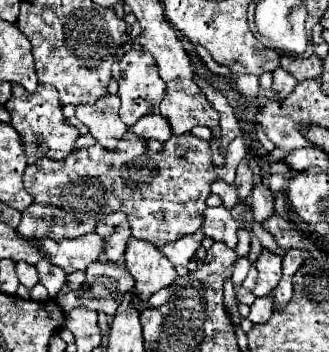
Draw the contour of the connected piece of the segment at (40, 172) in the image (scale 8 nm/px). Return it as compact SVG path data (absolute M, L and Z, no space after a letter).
M189 132L183 136L171 136L167 142L141 140L129 136L129 150L105 150L103 146L95 144L89 148L75 150L63 160L41 158L39 162L27 166L23 176L25 190L33 196L35 202L23 212L17 232L25 238L39 240L47 236L55 242L61 242L63 238L79 238L83 234L95 232L97 218L107 212L121 210L127 214L133 238L163 246L201 228L203 212L207 208L205 200L211 194L211 184L215 182L219 170L221 168L213 164L209 142Z

